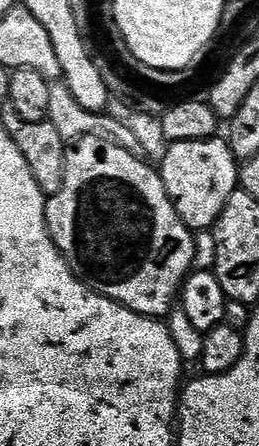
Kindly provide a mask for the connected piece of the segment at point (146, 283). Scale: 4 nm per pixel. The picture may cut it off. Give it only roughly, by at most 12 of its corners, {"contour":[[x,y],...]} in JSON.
{"contour":[[111,138],[68,149],[47,231],[86,286],[166,319],[196,235]]}

